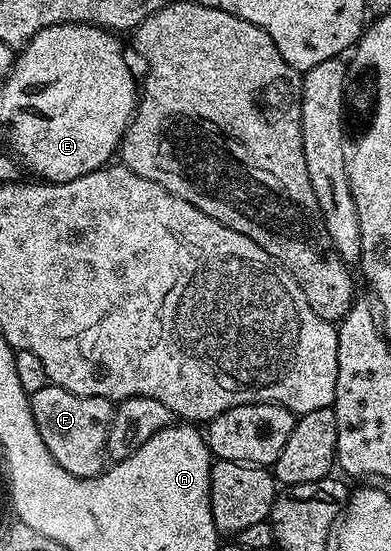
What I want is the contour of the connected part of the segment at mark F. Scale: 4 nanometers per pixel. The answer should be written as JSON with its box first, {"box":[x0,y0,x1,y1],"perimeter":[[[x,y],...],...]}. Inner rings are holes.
{"box":[29,384,113,480],"perimeter":[[[50,384],[29,397],[37,432],[41,432],[41,440],[45,440],[49,456],[53,456],[53,460],[57,460],[57,464],[61,464],[61,468],[65,468],[65,472],[69,472],[74,478],[86,480],[102,474],[113,413],[111,399],[77,396],[65,388]]]}

